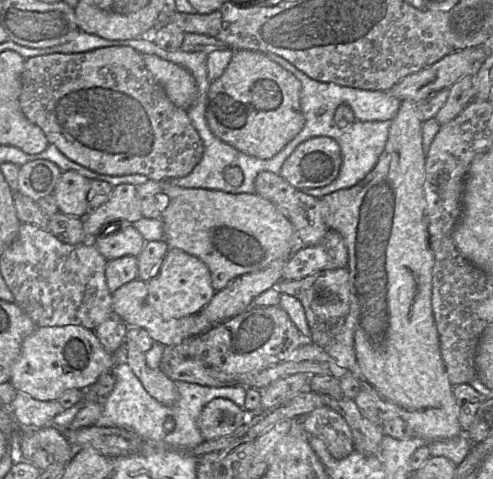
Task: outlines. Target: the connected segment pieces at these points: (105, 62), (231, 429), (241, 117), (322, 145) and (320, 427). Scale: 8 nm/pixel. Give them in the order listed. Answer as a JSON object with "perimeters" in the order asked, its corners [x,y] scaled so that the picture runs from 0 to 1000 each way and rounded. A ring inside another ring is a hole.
{"perimeters":[[[[223,96],[148,113],[101,113],[57,121],[43,154],[39,221],[49,242],[77,263],[99,301],[110,303],[140,334],[207,365],[294,365],[314,378],[375,370],[404,342],[412,326],[412,299],[383,246],[381,234],[355,221],[327,177],[294,138],[288,115],[260,96]]],[[[436,831],[410,854],[402,894],[414,921],[469,908],[503,875],[495,852],[458,831]]],[[[481,104],[475,106],[471,125],[446,163],[426,173],[418,253],[428,276],[448,294],[501,324],[548,332],[566,319],[619,261],[609,205],[611,171],[592,152],[548,125],[538,111]]],[[[645,284],[606,301],[572,344],[568,365],[606,397],[657,390],[686,367],[694,342],[688,301]]],[[[671,850],[639,854],[613,875],[617,898],[655,921],[669,950],[692,960],[718,939],[718,916],[700,875]]]]}

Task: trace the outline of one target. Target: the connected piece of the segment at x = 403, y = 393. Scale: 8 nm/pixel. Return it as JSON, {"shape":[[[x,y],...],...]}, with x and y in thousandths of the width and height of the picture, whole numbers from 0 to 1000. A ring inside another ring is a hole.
{"shape":[[[817,209],[809,230],[793,251],[789,282],[781,309],[763,344],[746,365],[712,392],[692,395],[653,411],[661,428],[661,468],[696,495],[706,522],[706,566],[710,603],[710,649],[702,670],[677,714],[657,731],[688,764],[706,772],[728,795],[777,866],[805,866],[826,881],[842,908],[870,923],[919,914],[937,906],[931,885],[931,850],[927,846],[919,806],[915,804],[901,756],[895,745],[890,697],[876,643],[876,572],[880,557],[880,528],[872,516],[864,463],[864,415],[860,405],[864,324],[858,311],[856,253],[848,244],[846,217],[832,209]]]}

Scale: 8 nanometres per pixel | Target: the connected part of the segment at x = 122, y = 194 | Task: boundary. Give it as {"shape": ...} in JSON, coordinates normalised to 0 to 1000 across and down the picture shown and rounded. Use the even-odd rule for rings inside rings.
{"shape":[[[245,384],[229,392],[211,426],[166,455],[168,478],[187,501],[215,480],[219,470],[237,472],[268,468],[288,455],[276,388]]]}

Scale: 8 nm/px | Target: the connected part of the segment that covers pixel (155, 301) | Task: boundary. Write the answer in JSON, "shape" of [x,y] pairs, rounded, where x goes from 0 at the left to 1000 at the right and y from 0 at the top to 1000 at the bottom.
{"shape":[[[345,518],[312,574],[298,589],[300,630],[329,664],[365,666],[402,656],[432,622],[428,568],[420,553],[396,534],[361,518]]]}

